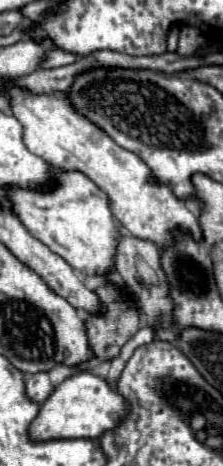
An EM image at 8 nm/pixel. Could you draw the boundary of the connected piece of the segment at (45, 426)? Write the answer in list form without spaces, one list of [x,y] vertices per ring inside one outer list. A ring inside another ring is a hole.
[[[82,371],[56,385],[52,397],[40,405],[40,413],[28,427],[28,437],[32,437],[36,443],[50,439],[96,439],[104,431],[116,429],[124,413],[126,401],[116,393],[116,389],[112,389],[104,379],[92,375],[90,371]]]

